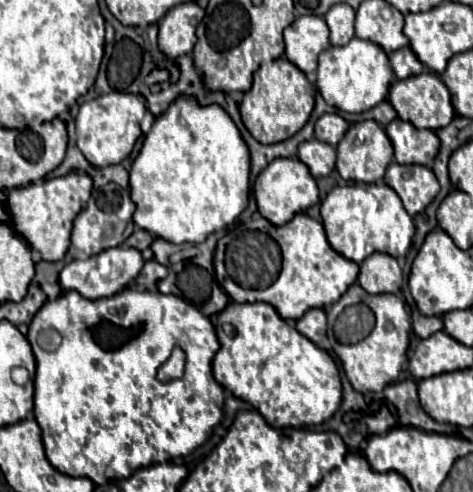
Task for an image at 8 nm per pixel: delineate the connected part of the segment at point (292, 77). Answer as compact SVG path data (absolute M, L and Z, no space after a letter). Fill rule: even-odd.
M286 56L264 62L254 74L252 88L244 94L240 102L242 122L258 142L282 142L284 138L296 134L296 130L300 130L310 118L310 112L314 108L314 94L314 84L308 82L306 74L298 66L294 66Z

